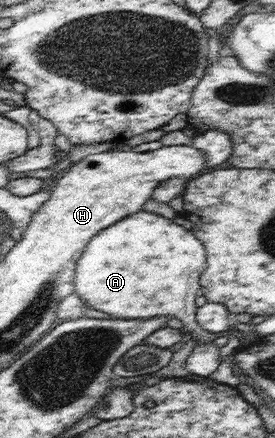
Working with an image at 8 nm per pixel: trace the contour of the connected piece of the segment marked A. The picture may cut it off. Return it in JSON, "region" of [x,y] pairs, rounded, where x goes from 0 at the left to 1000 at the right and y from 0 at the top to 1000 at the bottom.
{"region":[[[509,479],[444,498],[353,532],[324,553],[302,584],[276,603],[269,664],[316,689],[331,705],[404,717],[411,726],[556,726],[556,721],[622,721],[669,740],[698,772],[720,772],[724,788],[782,776],[800,763],[738,753],[713,733],[709,680],[724,653],[724,630],[745,616],[745,571],[738,557],[665,516],[636,511],[629,500],[567,486]]]}

